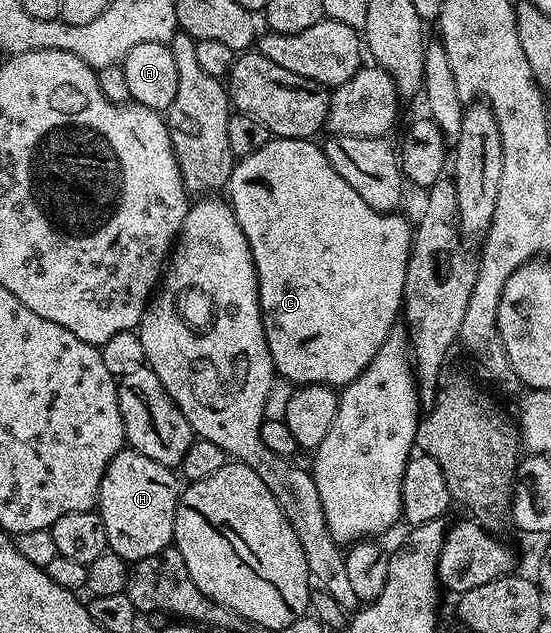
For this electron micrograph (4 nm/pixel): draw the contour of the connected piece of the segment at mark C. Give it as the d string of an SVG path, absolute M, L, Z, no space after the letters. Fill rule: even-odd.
M270 138L255 154L240 157L234 163L233 173L227 185L228 203L231 205L235 218L243 230L249 243L253 265L257 271L257 285L259 286L259 302L261 303L261 321L267 338L269 353L273 359L273 367L280 379L288 380L294 386L302 384L328 384L330 386L344 386L351 383L362 370L375 358L375 354L383 346L389 336L389 331L399 320L399 313L403 308L405 298L405 275L409 253L413 247L414 229L397 228L396 215L387 212L377 212L331 166L325 156L324 147L320 143L308 140L292 140L291 138Z

